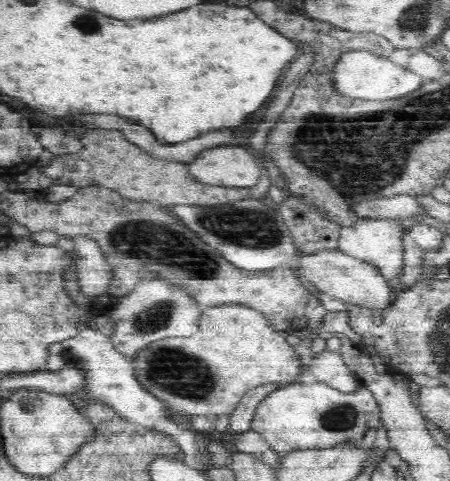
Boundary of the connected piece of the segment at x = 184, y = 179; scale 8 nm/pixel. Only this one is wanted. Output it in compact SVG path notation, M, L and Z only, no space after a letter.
M102 128L86 130L82 134L82 144L84 148L80 148L78 152L64 154L62 157L54 155L46 166L35 164L36 172L52 177L53 184L67 184L78 189L100 184L100 186L112 188L112 191L116 191L124 199L133 199L134 202L146 201L157 206L162 204L224 204L224 202L251 196L250 187L202 184L194 180L194 176L188 172L188 164L152 158L148 152L128 142L116 130L102 130Z

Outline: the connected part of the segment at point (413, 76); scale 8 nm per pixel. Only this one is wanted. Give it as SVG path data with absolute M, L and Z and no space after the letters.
M365 46L344 53L336 63L334 73L335 87L341 93L354 98L368 98L368 100L400 98L418 90L424 84L422 75L393 63L389 57L367 51Z

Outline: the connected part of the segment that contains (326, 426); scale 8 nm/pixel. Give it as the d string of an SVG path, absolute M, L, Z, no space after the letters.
M317 380L310 384L292 383L274 390L258 404L251 428L261 432L271 448L282 457L289 449L296 448L319 449L338 445L371 448L376 440L379 418L379 404L362 384L356 391L342 392Z

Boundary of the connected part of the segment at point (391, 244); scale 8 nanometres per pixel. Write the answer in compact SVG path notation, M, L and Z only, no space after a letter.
M364 219L358 221L354 226L340 229L338 247L360 260L373 264L387 281L399 278L403 275L406 264L405 255L408 251L400 240L400 230L404 226L403 222L399 220Z

